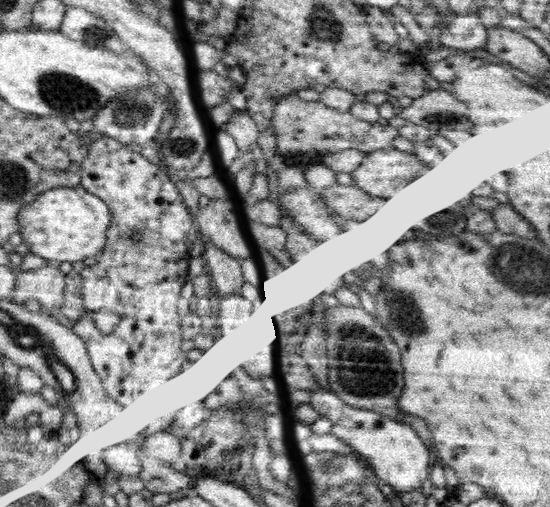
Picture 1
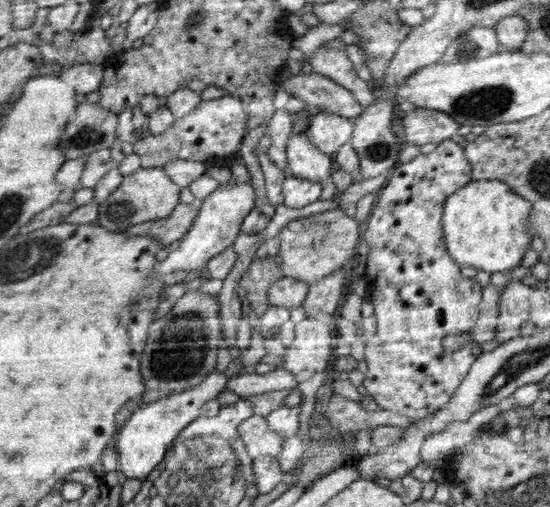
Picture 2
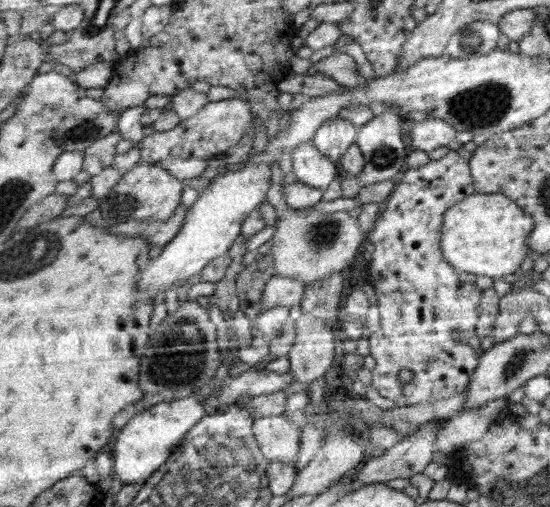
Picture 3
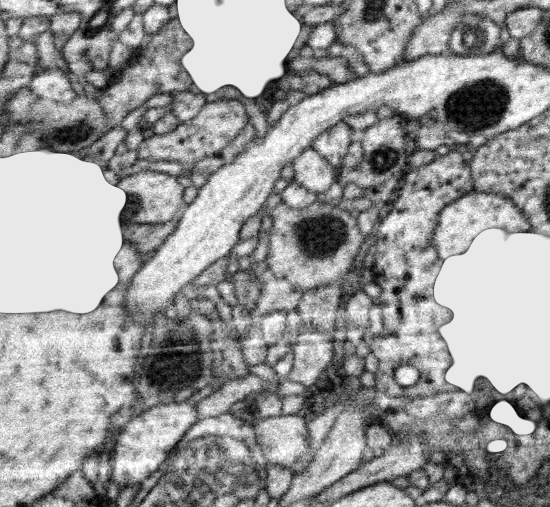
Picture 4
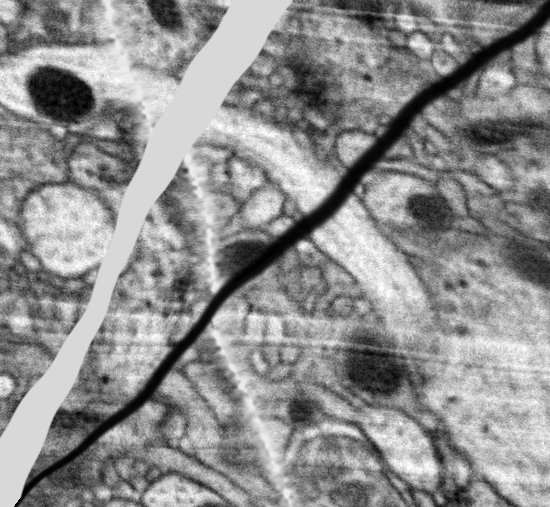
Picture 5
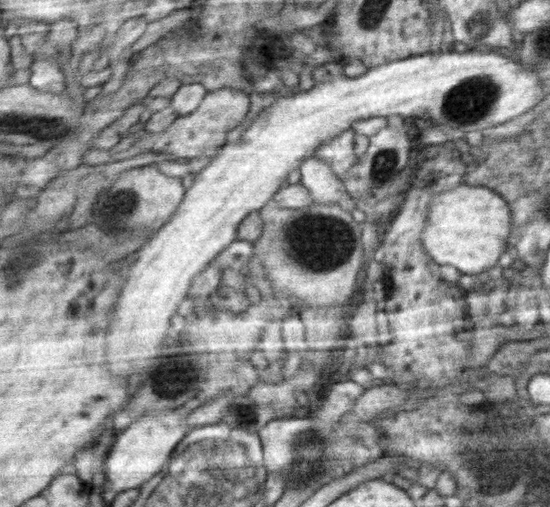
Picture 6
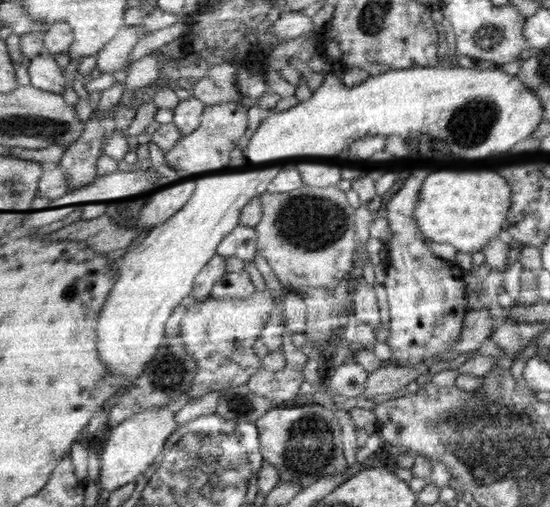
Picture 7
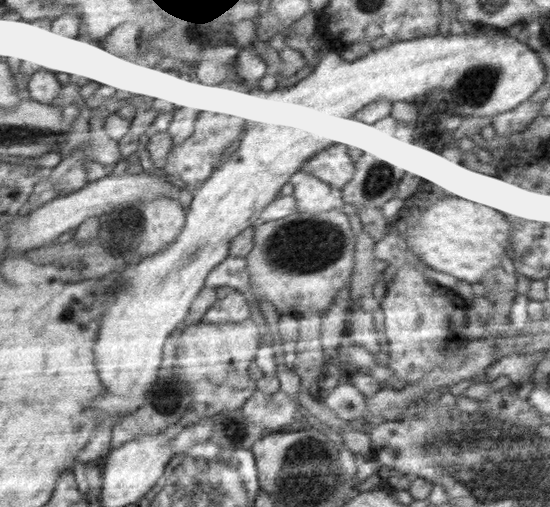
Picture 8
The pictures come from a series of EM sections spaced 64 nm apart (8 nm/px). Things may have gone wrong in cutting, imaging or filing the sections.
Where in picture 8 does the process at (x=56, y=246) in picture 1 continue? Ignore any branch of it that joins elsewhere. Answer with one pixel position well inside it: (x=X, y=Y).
(x=463, y=236)

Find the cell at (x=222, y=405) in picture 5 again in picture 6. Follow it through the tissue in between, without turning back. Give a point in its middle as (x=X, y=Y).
(x=341, y=399)

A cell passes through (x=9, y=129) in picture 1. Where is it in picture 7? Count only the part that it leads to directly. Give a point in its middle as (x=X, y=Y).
(x=547, y=186)

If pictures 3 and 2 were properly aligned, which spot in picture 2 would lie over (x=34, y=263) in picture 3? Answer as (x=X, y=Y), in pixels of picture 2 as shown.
(x=28, y=268)

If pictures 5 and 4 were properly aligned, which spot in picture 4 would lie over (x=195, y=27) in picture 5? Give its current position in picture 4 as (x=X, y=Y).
(x=343, y=23)

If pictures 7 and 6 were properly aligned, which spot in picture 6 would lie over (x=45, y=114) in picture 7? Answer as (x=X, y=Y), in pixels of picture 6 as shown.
(x=37, y=111)

